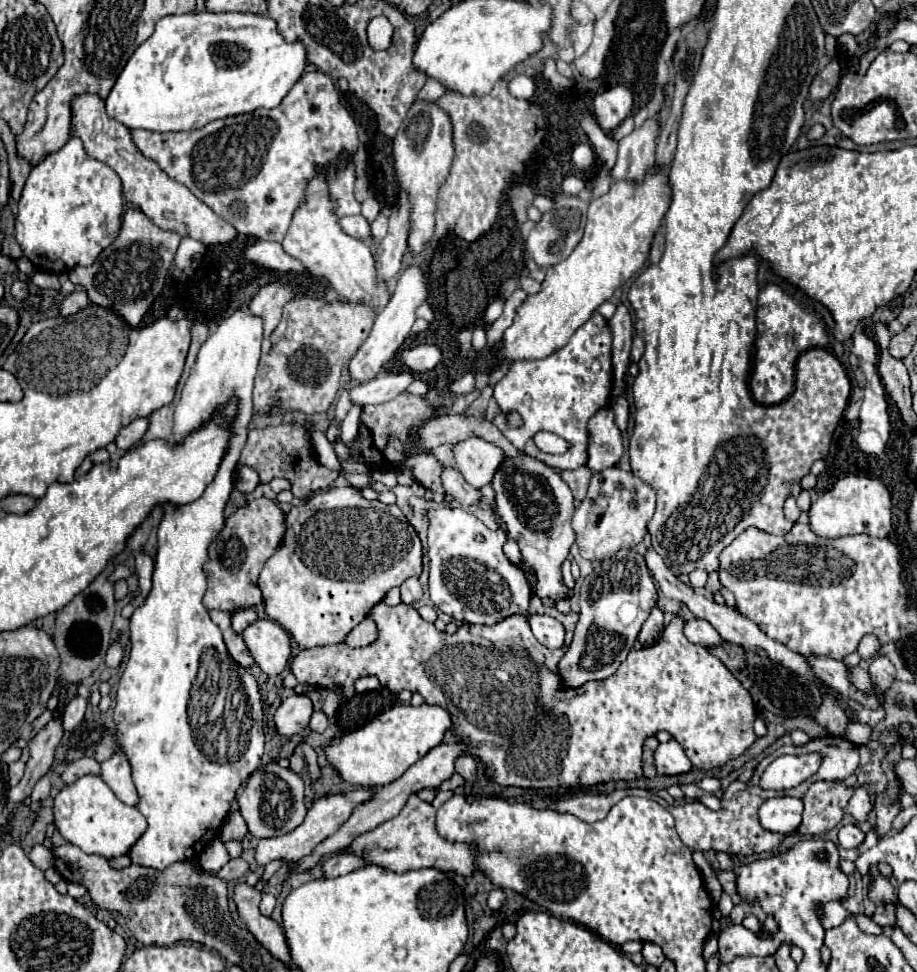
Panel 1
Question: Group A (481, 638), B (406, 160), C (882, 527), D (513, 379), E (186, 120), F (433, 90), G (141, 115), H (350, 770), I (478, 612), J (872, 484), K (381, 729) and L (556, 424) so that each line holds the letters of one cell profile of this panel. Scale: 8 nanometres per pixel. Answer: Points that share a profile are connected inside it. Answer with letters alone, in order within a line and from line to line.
A
B
C J
D L
E G
F
H K
I

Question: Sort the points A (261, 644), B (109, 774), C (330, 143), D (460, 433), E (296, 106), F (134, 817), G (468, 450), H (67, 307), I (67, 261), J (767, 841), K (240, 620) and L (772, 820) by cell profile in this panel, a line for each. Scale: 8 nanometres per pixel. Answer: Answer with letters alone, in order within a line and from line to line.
A
B
C E
D
F
G
H
I
J
K
L

